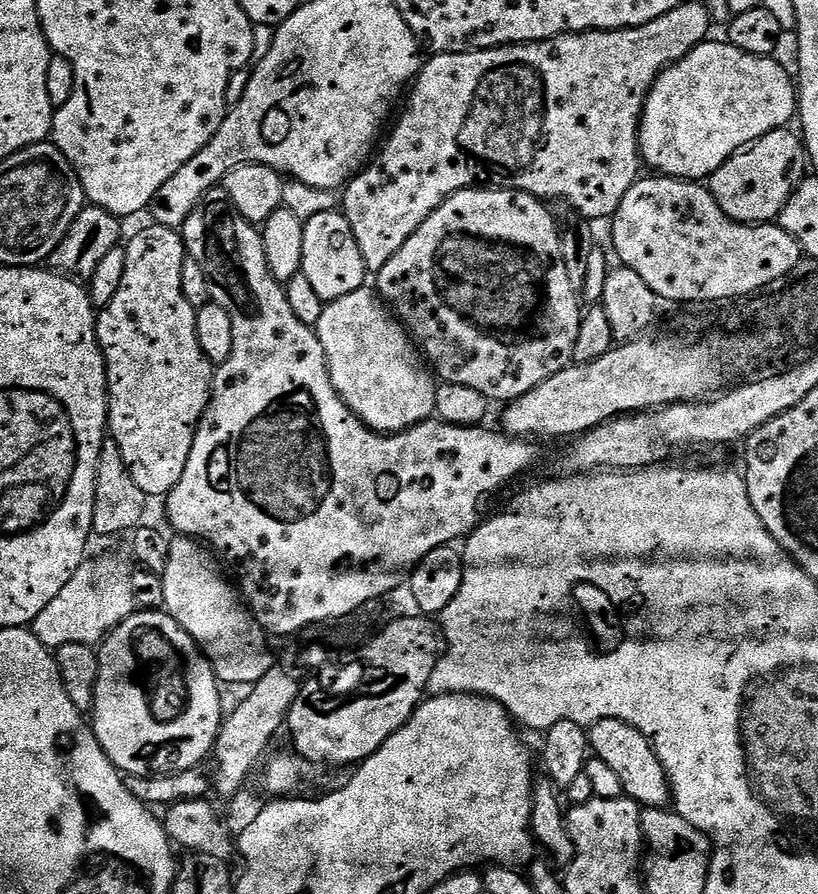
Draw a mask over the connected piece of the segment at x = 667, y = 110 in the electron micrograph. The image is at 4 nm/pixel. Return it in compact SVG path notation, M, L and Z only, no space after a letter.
M709 39L707 42L699 44L694 50L690 50L690 54L686 54L686 58L682 58L676 64L671 64L665 72L656 79L654 86L650 90L650 94L644 103L644 112L640 116L640 158L645 165L648 164L653 173L662 176L675 176L678 180L690 180L693 182L704 182L713 176L724 163L727 162L737 152L753 144L755 140L761 140L766 134L771 132L779 132L787 129L788 124L797 119L798 116L798 88L788 77L788 72L779 64L779 59L770 56L755 56L754 54L746 54L742 50L738 50L733 44L725 42L723 39Z

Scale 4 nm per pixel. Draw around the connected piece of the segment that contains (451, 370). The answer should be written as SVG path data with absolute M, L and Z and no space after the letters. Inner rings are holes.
M467 188L451 196L442 206L438 206L438 210L434 210L434 214L430 214L430 218L426 218L426 222L422 222L422 226L418 226L414 234L410 234L402 250L398 250L398 254L394 254L394 258L390 258L390 262L386 262L386 266L382 266L382 270L375 277L375 287L385 305L404 325L408 335L422 353L423 359L430 365L431 371L443 383L470 386L470 390L478 390L478 394L485 396L489 402L511 402L534 390L534 386L546 382L546 378L554 378L554 374L573 363L572 355L574 342L578 342L582 300L574 286L570 286L570 277L566 275L566 266L562 262L560 228L555 218L548 213L548 208L549 205L545 201L525 192Z

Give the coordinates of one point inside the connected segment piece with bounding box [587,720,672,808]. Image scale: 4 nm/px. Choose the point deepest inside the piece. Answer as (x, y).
(627, 751)

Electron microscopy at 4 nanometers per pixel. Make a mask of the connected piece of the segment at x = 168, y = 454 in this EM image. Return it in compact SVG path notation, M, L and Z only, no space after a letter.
M149 223L149 228L136 232L132 237L127 237L123 245L126 254L126 270L122 274L122 286L118 286L118 294L114 294L114 302L110 306L99 309L96 317L96 337L100 343L100 349L104 355L104 365L108 371L108 430L110 438L122 450L122 458L130 470L130 478L134 478L135 485L150 498L167 497L174 486L182 478L182 470L186 470L186 458L190 458L190 450L194 446L194 434L208 408L208 400L212 397L212 378L214 366L202 354L202 346L198 346L198 334L196 333L196 309L186 302L186 294L182 294L182 266L186 259L183 235L175 228L167 228L161 224Z

